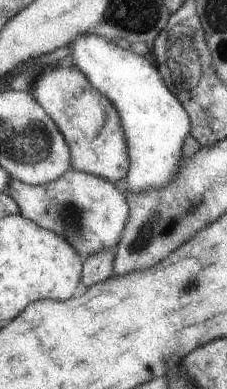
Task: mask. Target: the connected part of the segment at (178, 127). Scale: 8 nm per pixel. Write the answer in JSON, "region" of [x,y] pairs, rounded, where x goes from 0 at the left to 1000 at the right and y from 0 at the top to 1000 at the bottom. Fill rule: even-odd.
{"region":[[[339,87],[322,98],[322,108],[300,113],[300,118],[304,147],[291,159],[366,185],[383,206],[463,252],[480,252],[480,262],[524,288],[533,329],[551,339],[551,360],[559,360],[573,416],[559,452],[551,452],[555,494],[612,499],[612,494],[700,488],[700,483],[727,483],[736,473],[753,473],[753,463],[771,463],[789,452],[789,437],[797,437],[797,411],[811,406],[806,365],[833,350],[841,311],[833,293],[815,288],[815,278],[797,272],[797,265],[753,231],[736,226],[692,167],[665,165],[639,149],[639,141],[621,144],[586,131],[542,126],[515,118],[515,113],[498,113],[489,103],[419,93],[419,87]]]}

